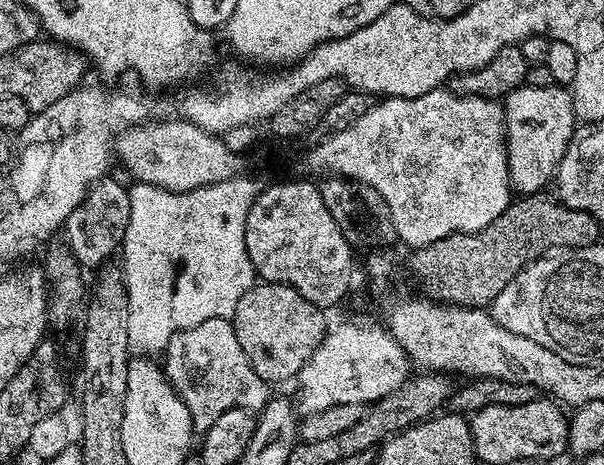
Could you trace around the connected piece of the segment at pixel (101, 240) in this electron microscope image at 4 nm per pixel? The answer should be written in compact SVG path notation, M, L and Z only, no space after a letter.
M103 178L94 183L93 188L76 210L68 214L64 225L65 243L75 260L86 270L97 270L111 259L110 256L119 251L122 239L128 230L128 214L130 213L130 194L127 185L118 180Z

